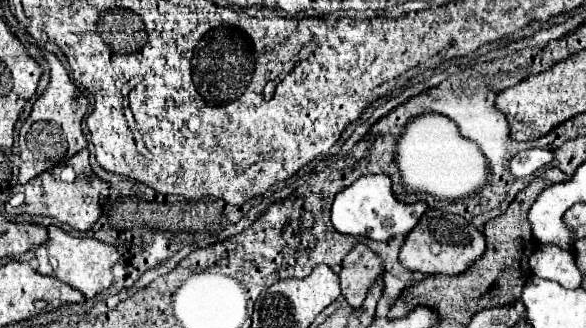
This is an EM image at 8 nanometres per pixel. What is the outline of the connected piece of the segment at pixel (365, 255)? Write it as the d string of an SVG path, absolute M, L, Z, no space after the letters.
M362 242L354 244L354 248L344 256L340 270L340 288L342 296L348 304L358 310L366 298L370 284L384 272L382 260Z

